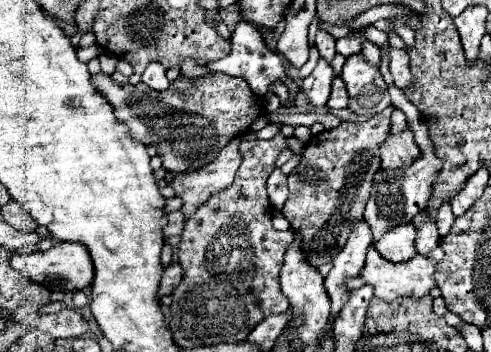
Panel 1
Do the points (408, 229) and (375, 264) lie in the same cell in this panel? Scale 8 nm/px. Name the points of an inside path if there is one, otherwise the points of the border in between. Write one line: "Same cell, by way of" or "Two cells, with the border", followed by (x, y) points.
Two cells, with the border (372, 245), (386, 260), (389, 260), (393, 263), (404, 263), (406, 260), (412, 259), (417, 253)

